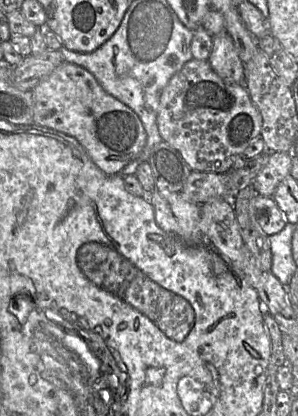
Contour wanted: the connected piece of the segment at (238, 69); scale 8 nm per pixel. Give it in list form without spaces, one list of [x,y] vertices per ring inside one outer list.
[[[226,31],[213,35],[208,61],[215,73],[225,81],[244,84],[244,63],[240,60],[233,40]]]

